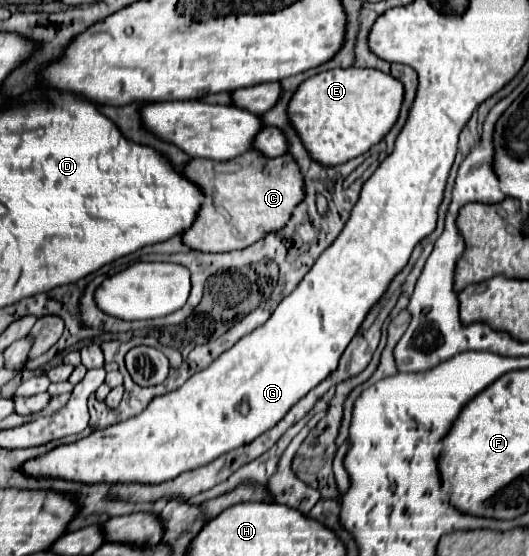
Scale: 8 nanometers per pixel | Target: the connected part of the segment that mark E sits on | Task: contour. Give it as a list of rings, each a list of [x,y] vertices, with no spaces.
[[[331,69],[303,81],[289,103],[289,119],[321,165],[341,165],[367,153],[395,125],[405,99],[403,83],[377,69]]]

